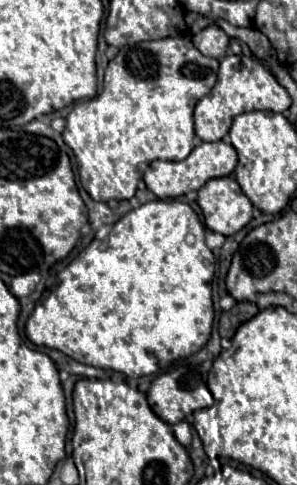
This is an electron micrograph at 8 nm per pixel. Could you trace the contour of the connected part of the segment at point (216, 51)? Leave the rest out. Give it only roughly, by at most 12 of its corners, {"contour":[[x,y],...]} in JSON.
{"contour":[[208,25],[192,37],[206,57],[224,57],[228,35]]}

